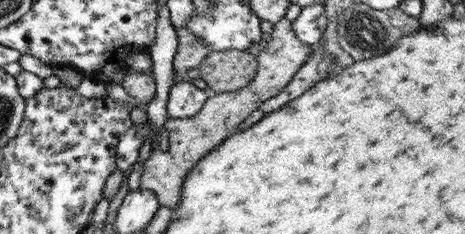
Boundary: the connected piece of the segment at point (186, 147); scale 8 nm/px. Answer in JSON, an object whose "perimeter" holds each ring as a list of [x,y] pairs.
{"perimeter":[[[285,17],[280,18],[271,28],[269,34],[269,42],[259,51],[256,56],[257,68],[253,78],[243,88],[224,92],[224,93],[209,93],[203,103],[203,106],[193,116],[189,118],[168,118],[161,128],[165,128],[164,136],[167,141],[166,150],[154,145],[151,148],[148,157],[142,163],[141,177],[139,177],[139,189],[145,189],[154,192],[158,203],[161,206],[173,210],[180,199],[182,182],[185,181],[187,175],[192,170],[192,166],[209,151],[213,150],[218,144],[224,140],[226,136],[233,133],[235,128],[242,124],[243,120],[249,116],[260,104],[267,99],[277,96],[279,91],[292,79],[292,76],[299,70],[299,67],[305,62],[305,59],[310,55],[311,46],[303,44],[293,36],[291,23]]]}

